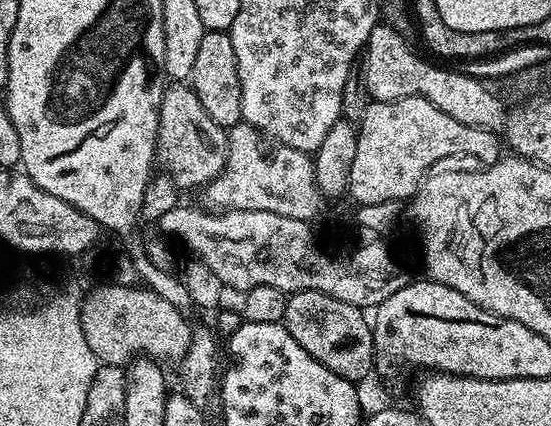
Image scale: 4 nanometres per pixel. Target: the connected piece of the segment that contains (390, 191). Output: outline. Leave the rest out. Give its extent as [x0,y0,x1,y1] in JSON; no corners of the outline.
[347,98,502,206]

